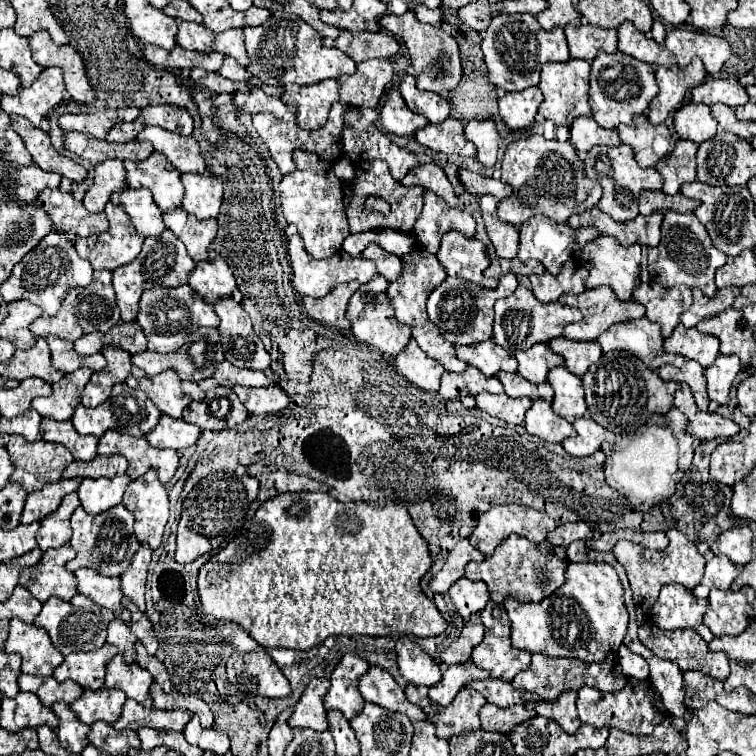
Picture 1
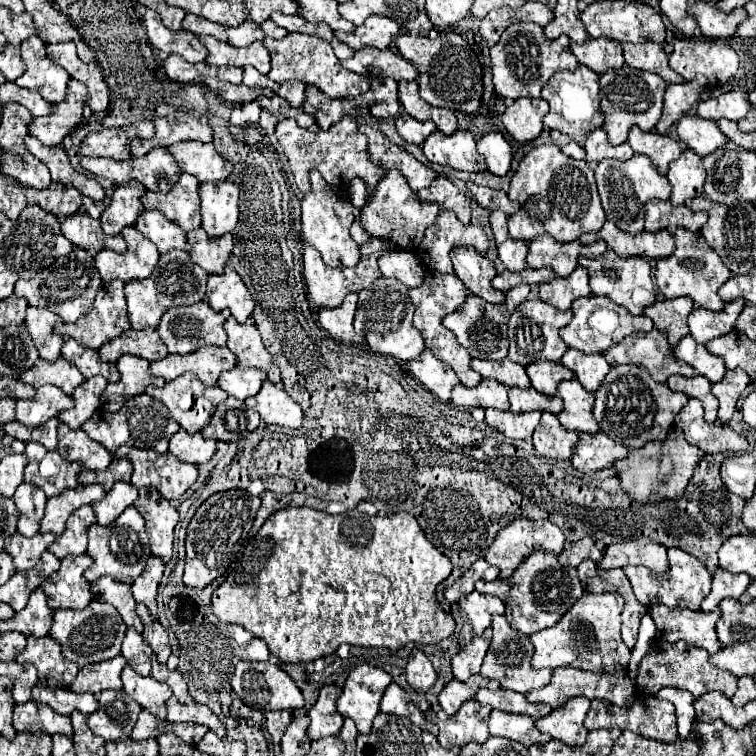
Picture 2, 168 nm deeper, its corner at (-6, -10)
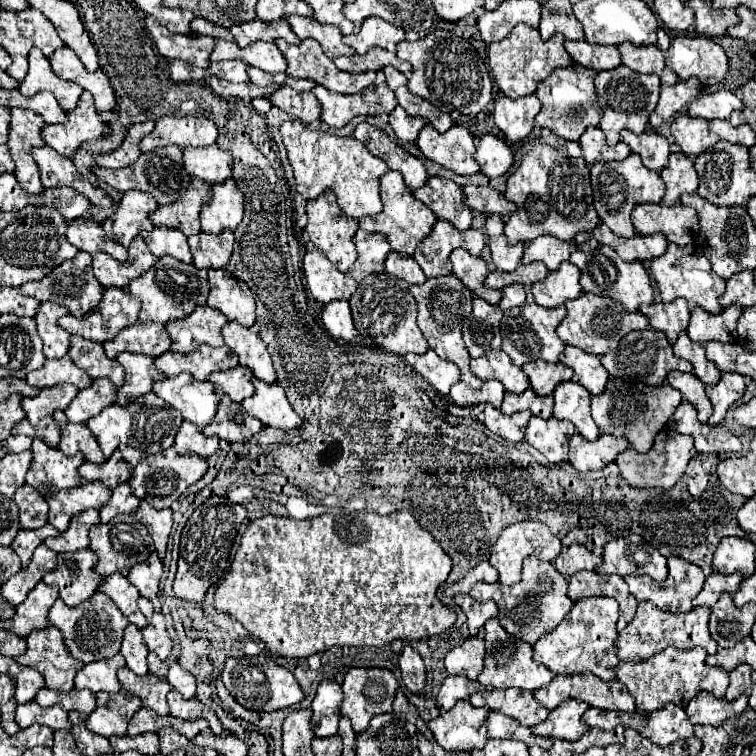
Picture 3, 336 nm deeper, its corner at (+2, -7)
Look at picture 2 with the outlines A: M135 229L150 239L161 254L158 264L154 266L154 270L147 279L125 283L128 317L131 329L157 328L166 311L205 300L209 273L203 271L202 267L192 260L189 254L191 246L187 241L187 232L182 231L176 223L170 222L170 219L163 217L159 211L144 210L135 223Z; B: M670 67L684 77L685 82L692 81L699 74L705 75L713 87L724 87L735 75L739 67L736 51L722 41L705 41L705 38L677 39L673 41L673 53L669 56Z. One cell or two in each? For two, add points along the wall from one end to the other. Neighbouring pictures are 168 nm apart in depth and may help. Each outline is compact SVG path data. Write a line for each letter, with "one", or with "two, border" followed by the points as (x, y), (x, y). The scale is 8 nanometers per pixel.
A: two, border (188, 252), (174, 248), (161, 254)
B: one

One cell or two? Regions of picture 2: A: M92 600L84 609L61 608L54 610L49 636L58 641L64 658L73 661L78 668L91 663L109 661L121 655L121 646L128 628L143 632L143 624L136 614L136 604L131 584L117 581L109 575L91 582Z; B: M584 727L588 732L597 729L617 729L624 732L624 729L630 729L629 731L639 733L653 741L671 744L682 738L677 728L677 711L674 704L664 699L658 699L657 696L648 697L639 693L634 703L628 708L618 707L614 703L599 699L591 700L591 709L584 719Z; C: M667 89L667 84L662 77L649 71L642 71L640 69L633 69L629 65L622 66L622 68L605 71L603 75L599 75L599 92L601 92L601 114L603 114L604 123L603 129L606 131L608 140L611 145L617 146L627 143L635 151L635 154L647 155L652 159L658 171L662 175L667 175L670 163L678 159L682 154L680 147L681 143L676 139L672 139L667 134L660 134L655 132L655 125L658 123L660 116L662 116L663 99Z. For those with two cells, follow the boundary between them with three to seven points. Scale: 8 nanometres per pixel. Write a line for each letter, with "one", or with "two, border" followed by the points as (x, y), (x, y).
A: two, border (92, 600), (97, 599), (109, 602), (128, 627)
B: one
C: two, border (654, 130), (645, 131), (634, 125), (628, 132), (627, 141)

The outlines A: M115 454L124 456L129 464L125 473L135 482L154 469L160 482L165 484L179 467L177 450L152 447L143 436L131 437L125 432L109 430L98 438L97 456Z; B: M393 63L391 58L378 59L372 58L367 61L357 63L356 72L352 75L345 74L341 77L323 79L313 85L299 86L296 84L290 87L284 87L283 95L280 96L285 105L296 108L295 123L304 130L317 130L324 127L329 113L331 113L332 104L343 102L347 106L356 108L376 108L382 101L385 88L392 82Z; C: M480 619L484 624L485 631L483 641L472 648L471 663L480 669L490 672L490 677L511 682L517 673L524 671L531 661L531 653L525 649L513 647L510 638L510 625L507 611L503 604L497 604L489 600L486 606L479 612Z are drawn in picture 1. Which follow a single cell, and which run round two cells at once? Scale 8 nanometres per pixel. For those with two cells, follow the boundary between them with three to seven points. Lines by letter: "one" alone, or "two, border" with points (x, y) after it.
A: one
B: one
C: one

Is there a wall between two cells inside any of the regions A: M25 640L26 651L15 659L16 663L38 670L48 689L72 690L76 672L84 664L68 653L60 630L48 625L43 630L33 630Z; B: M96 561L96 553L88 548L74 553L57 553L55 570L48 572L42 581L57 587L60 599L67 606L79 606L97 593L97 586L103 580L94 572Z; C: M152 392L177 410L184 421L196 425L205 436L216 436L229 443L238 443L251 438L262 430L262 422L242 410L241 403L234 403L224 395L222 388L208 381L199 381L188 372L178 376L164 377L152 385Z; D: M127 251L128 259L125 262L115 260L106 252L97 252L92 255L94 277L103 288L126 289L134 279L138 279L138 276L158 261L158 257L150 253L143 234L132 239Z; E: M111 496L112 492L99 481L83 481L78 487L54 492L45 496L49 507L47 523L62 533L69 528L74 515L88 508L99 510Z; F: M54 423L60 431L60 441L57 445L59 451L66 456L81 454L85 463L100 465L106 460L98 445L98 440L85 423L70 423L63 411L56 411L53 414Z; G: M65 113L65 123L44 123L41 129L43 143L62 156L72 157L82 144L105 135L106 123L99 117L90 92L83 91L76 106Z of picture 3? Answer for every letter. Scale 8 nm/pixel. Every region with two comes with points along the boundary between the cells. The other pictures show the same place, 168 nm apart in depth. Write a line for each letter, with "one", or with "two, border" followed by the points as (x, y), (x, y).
A: one
B: one
C: two, border (224, 395), (219, 400), (213, 418), (200, 430)
D: one
E: one
F: one
G: one

